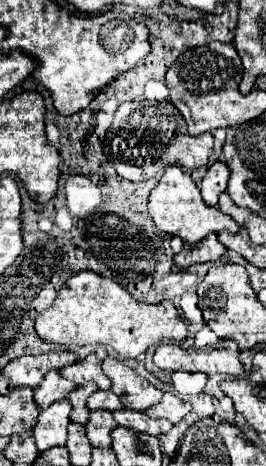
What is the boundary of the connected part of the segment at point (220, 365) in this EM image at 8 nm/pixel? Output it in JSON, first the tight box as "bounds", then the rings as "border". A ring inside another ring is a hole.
{"bounds":[154,340,244,376],"border":[[[232,340],[218,342],[206,348],[180,348],[176,344],[162,344],[154,352],[154,364],[162,370],[184,370],[204,374],[230,374],[240,376],[244,372],[238,360],[238,346]]]}

